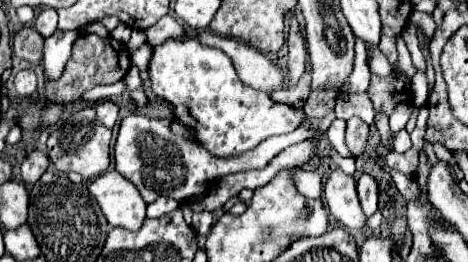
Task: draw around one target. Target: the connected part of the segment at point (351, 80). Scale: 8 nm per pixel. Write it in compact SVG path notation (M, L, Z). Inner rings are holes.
M356 37L355 60L353 71L347 79L343 91L347 94L362 93L367 91L370 84L370 68L368 54L364 41Z

